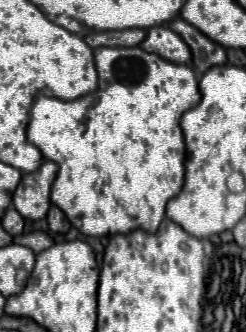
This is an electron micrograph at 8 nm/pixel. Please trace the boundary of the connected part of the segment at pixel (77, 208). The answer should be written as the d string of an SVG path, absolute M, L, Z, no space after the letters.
M132 46L132 48L96 48L94 50L94 60L96 60L96 70L98 70L98 90L84 96L84 98L78 98L74 102L62 102L58 98L48 98L48 96L38 96L34 106L32 106L32 112L30 112L30 124L28 124L28 140L42 152L42 156L46 160L52 160L58 164L58 176L52 184L52 204L56 204L70 220L72 226L76 226L82 234L86 236L112 236L112 234L128 234L128 232L134 232L134 230L146 230L146 232L156 232L160 222L164 220L166 216L166 204L176 198L184 186L184 174L186 174L186 168L184 168L184 162L186 162L186 144L184 144L184 134L182 134L182 128L178 126L180 124L180 116L194 108L198 102L200 102L200 88L198 88L198 80L196 80L196 74L190 66L186 64L174 64L174 62L168 62L156 54L150 54L150 52L144 52L142 48L138 46Z

